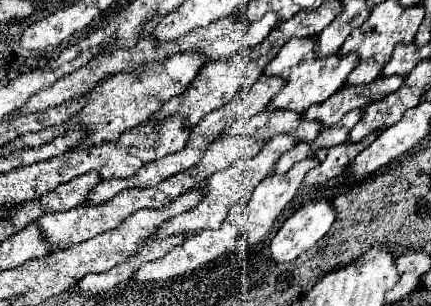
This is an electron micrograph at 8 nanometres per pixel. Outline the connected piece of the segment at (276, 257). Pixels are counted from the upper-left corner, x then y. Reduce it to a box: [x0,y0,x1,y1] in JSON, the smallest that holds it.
[271,199,337,263]

